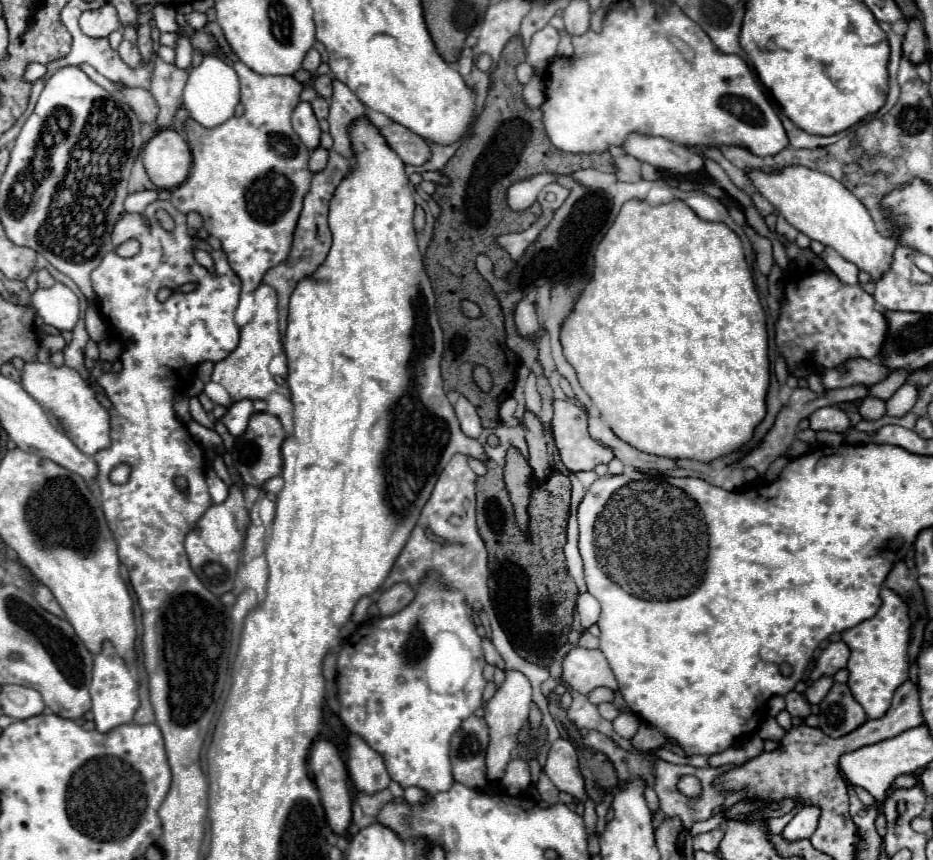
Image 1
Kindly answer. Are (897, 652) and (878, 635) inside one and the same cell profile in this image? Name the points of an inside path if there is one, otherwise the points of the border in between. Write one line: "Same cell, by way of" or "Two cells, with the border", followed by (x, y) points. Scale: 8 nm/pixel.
Same cell, by way of (887, 640)

